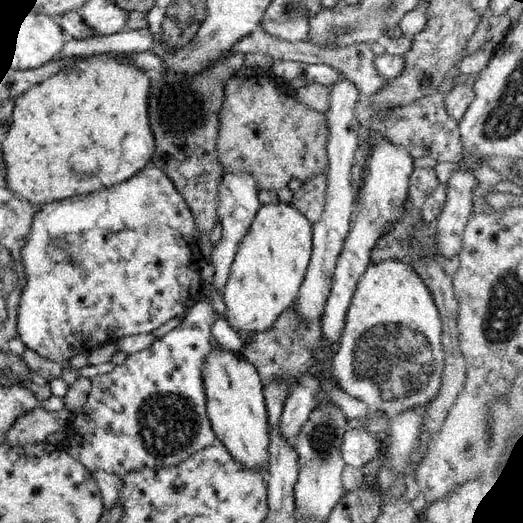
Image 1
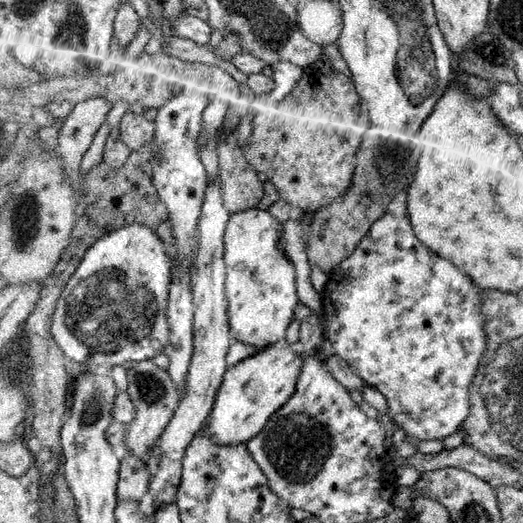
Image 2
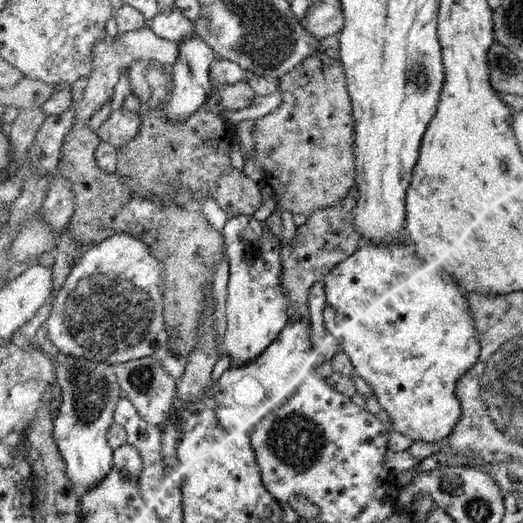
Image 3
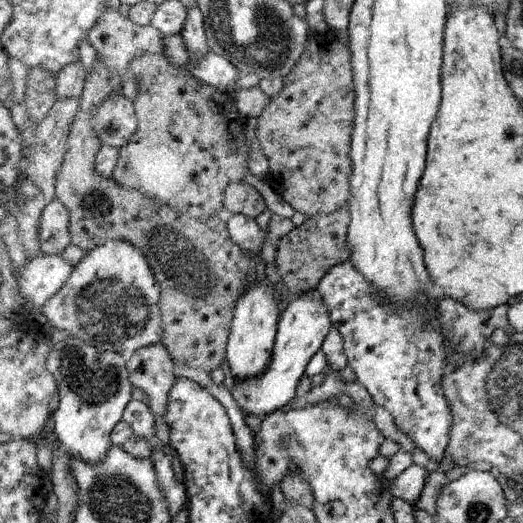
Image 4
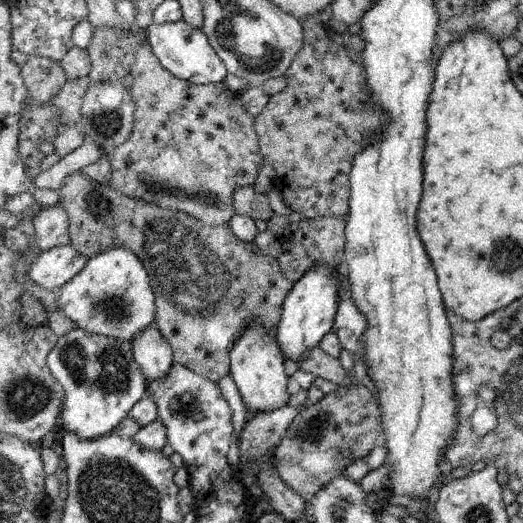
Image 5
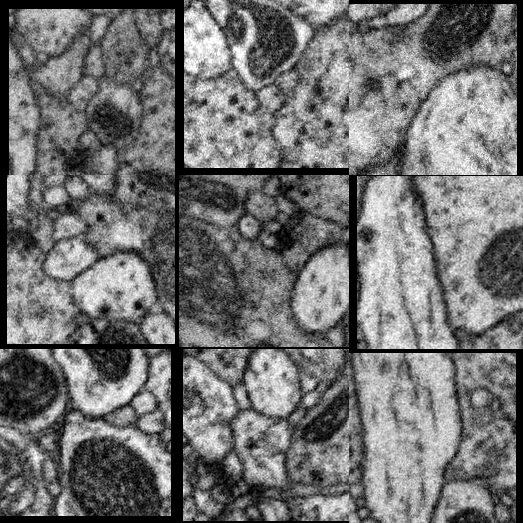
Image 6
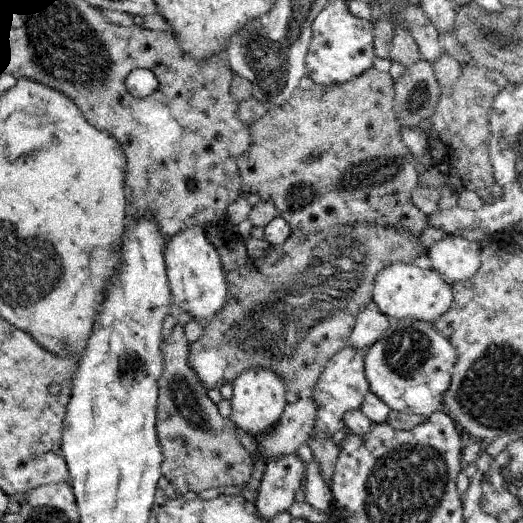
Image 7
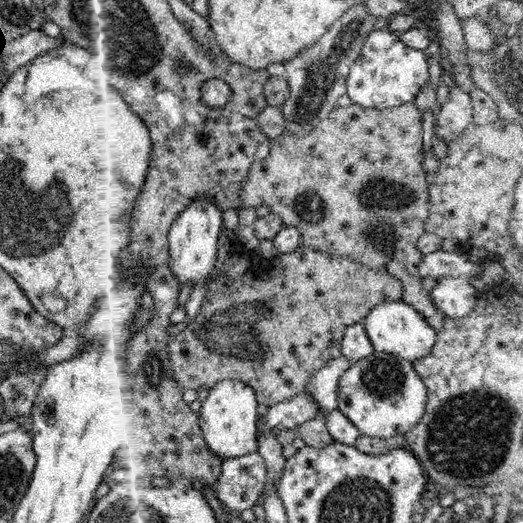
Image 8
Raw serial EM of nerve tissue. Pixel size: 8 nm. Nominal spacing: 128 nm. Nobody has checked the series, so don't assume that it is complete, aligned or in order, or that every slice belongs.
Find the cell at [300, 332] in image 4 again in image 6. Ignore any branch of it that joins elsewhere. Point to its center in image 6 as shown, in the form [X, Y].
[325, 292]

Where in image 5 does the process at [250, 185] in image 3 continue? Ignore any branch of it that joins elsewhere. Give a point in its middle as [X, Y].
[250, 202]

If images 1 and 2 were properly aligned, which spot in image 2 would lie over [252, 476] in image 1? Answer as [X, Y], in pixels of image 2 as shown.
[199, 466]

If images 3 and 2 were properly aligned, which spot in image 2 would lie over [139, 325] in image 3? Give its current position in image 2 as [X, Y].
[146, 323]

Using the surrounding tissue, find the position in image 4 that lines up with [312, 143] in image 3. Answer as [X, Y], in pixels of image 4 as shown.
[315, 140]

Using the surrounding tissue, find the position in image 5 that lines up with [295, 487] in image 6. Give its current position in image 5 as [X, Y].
[286, 489]

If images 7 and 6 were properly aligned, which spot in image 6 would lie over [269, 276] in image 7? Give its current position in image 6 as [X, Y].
[258, 274]

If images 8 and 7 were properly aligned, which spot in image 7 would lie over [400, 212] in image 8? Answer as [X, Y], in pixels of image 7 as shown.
[385, 180]

